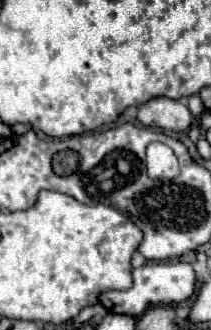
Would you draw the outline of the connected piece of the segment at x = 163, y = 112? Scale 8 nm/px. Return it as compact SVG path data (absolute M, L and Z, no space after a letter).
M153 98L139 106L137 120L151 128L163 128L173 132L189 130L193 116L185 104L171 98Z

